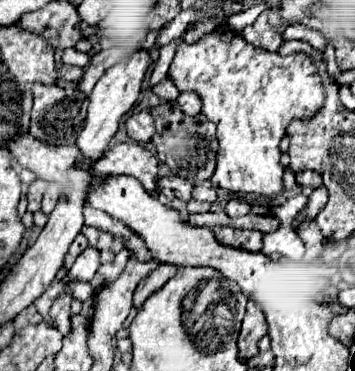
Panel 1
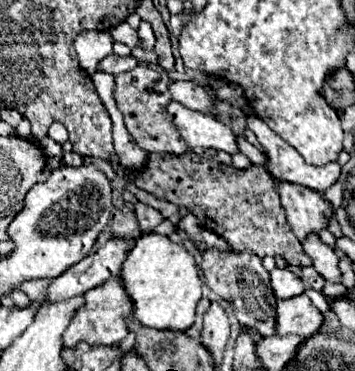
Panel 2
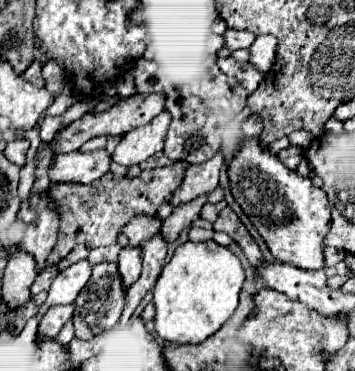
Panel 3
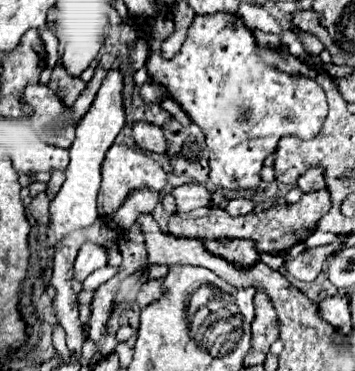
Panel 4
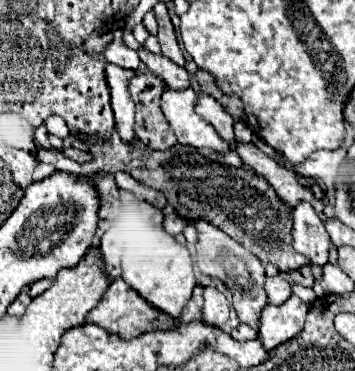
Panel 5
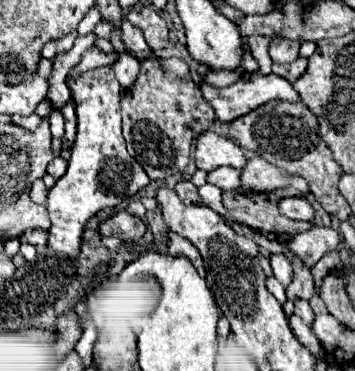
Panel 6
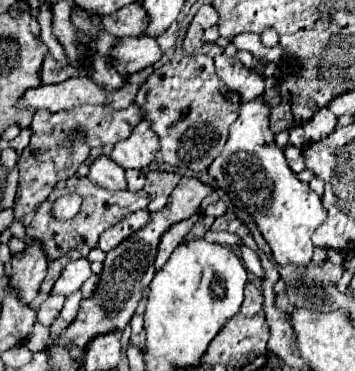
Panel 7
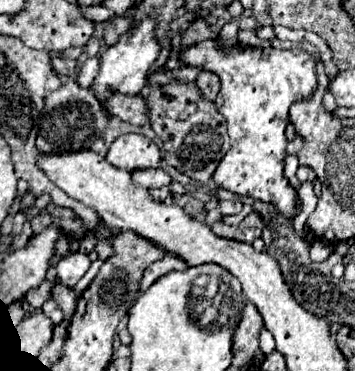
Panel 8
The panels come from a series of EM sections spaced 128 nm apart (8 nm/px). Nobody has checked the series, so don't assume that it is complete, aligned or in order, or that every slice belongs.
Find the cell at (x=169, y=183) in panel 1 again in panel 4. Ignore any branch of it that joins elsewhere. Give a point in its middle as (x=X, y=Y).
(x=190, y=198)

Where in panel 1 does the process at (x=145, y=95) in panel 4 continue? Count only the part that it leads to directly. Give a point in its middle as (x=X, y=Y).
(x=166, y=90)

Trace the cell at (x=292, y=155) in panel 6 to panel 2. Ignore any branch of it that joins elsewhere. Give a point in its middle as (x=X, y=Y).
(x=192, y=95)

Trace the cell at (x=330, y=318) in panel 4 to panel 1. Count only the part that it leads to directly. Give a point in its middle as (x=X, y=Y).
(x=351, y=298)

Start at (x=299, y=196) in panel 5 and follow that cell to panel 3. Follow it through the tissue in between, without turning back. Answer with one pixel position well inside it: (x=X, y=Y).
(x=40, y=238)

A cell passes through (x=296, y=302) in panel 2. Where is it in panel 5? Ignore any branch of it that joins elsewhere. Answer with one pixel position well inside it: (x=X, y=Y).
(x=278, y=324)

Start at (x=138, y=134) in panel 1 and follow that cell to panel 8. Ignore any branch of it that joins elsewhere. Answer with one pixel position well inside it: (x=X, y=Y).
(x=134, y=110)

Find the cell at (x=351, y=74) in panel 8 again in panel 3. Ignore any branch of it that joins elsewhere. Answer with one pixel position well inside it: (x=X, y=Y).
(x=349, y=110)

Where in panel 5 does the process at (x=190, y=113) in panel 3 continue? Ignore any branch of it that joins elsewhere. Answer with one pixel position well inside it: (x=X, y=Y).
(x=144, y=89)

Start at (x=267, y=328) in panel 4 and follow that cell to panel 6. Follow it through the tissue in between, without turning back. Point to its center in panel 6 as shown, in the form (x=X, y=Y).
(x=115, y=352)

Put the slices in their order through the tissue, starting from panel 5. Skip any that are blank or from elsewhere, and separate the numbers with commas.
5, 2, 3, 7, 6, 8, 1, 4

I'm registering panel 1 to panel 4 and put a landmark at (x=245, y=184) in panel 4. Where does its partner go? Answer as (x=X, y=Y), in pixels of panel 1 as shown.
(x=250, y=180)

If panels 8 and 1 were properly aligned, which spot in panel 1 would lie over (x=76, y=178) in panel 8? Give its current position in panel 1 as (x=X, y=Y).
(x=74, y=179)

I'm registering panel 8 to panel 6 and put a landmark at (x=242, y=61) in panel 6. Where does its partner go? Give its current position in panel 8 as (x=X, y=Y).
(x=110, y=59)

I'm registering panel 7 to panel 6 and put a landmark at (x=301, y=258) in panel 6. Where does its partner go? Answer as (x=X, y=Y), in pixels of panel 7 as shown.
(x=56, y=262)

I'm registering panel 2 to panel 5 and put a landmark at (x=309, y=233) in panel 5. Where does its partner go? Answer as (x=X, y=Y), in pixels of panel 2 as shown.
(x=312, y=239)

